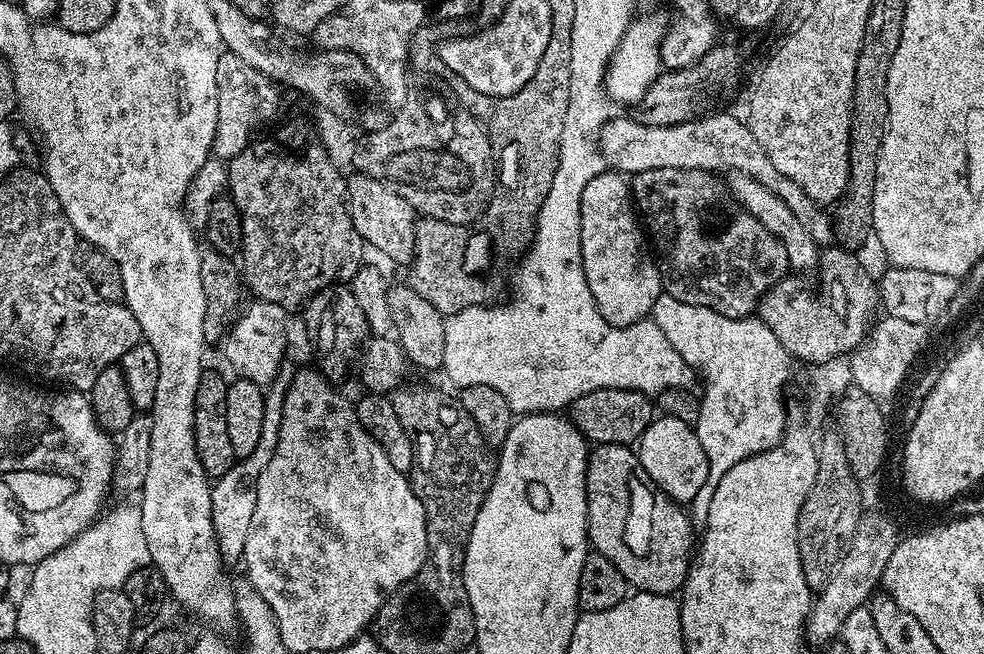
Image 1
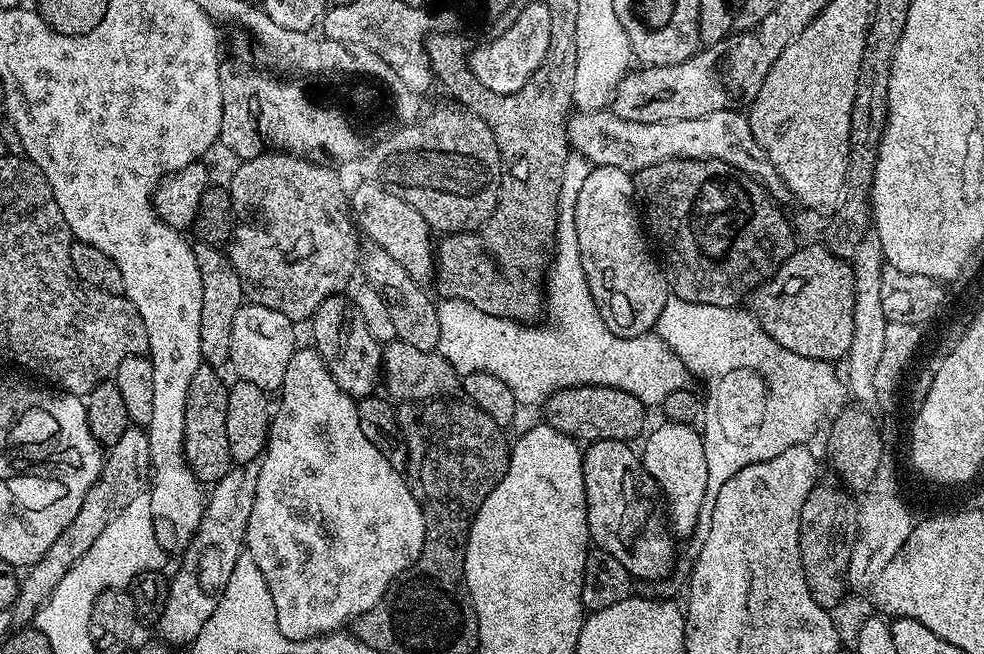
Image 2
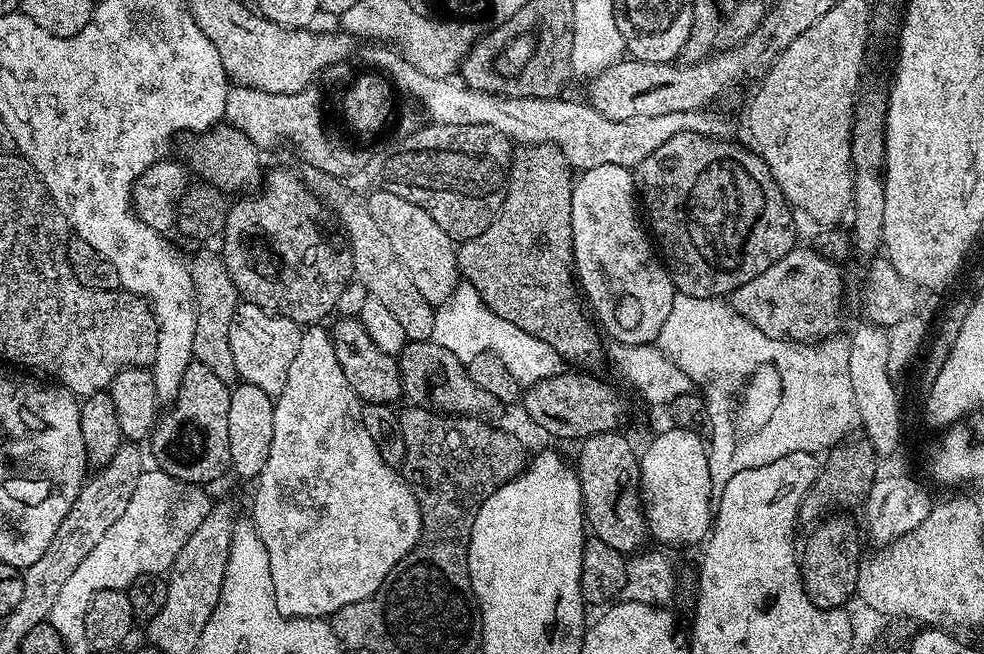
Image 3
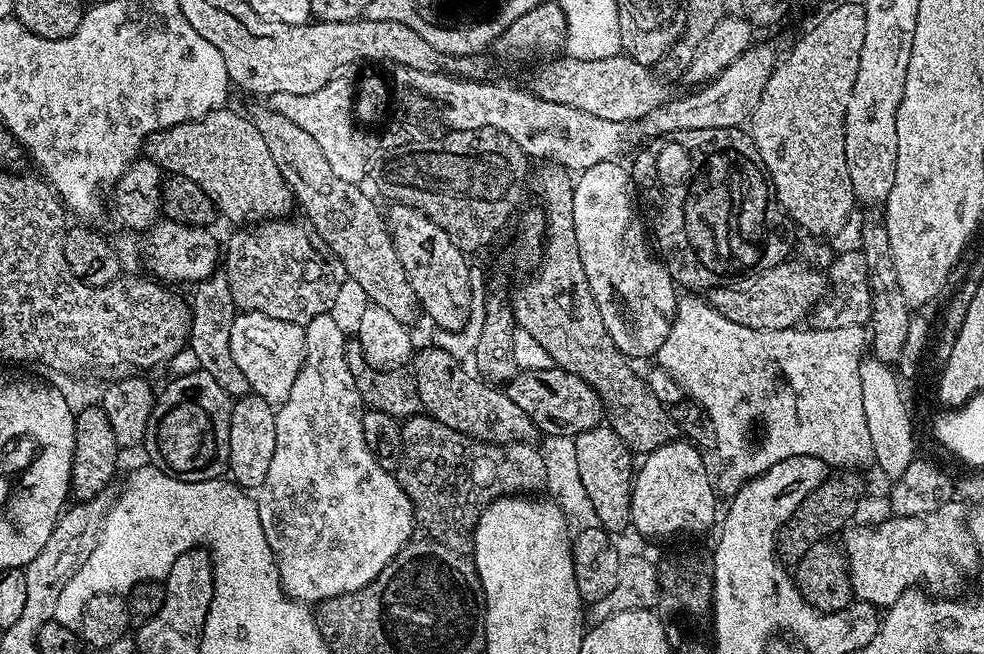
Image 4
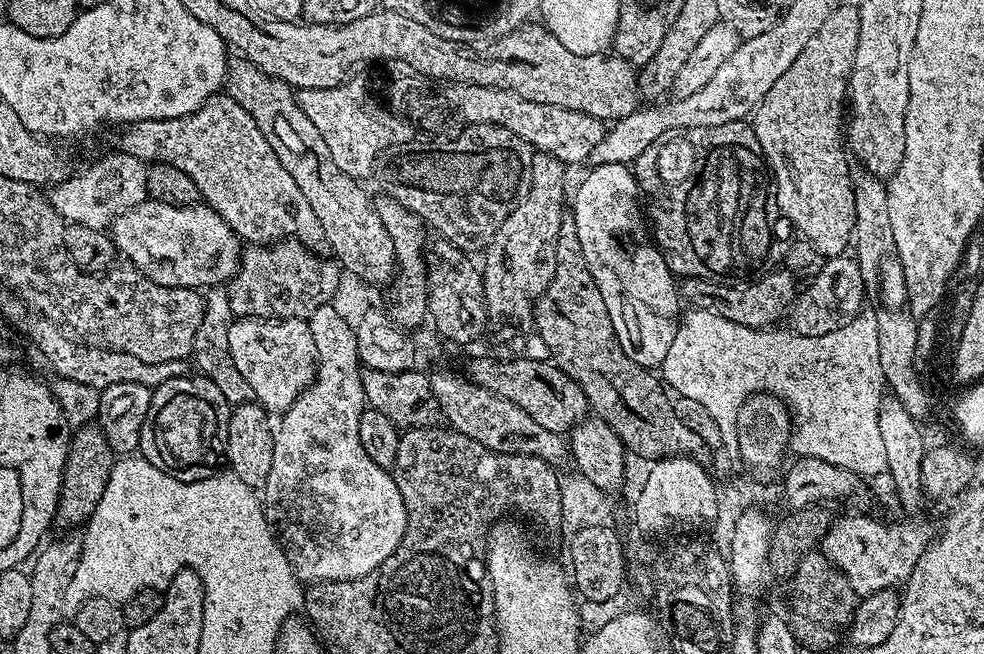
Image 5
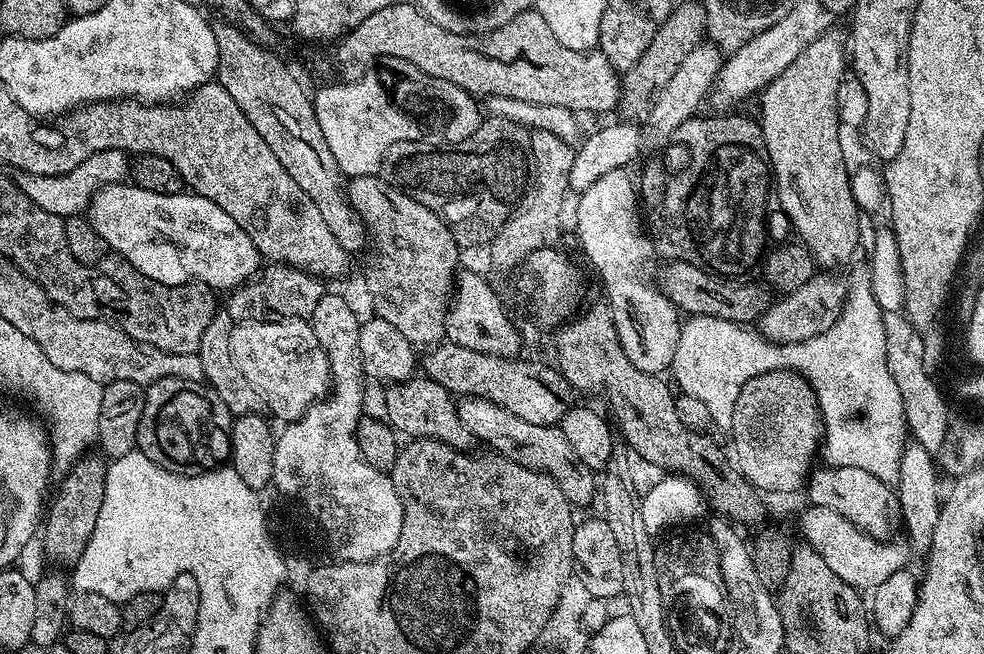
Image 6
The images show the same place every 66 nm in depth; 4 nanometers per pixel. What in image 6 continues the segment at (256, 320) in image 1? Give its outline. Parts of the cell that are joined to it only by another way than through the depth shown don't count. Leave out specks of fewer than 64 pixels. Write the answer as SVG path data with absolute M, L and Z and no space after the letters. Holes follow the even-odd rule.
M308 320L236 324L230 334L230 354L246 382L262 394L268 412L283 422L302 418L312 404L319 404L328 395L332 386L326 350L322 350Z

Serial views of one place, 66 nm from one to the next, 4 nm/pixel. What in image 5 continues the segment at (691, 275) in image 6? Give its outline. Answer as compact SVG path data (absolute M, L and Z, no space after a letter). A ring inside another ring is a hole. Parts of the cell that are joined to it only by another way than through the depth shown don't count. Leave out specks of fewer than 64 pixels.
M781 270L781 272L768 272L765 276L757 275L755 278L744 278L739 282L717 282L712 278L703 276L689 276L679 285L678 292L685 301L689 300L692 308L701 308L710 314L718 314L718 318L726 318L726 322L738 322L738 326L747 328L771 329L780 319L782 321L789 315L789 309L794 304L798 295L798 280L791 272Z

